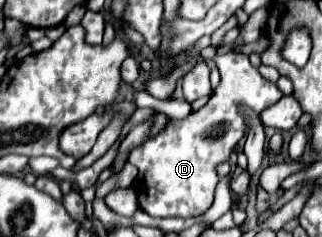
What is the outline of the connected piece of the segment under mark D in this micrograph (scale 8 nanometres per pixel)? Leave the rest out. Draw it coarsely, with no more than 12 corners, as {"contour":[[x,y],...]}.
{"contour":[[217,55],[221,81],[185,119],[133,151],[139,207],[197,217],[215,165],[283,97],[247,55]]}

